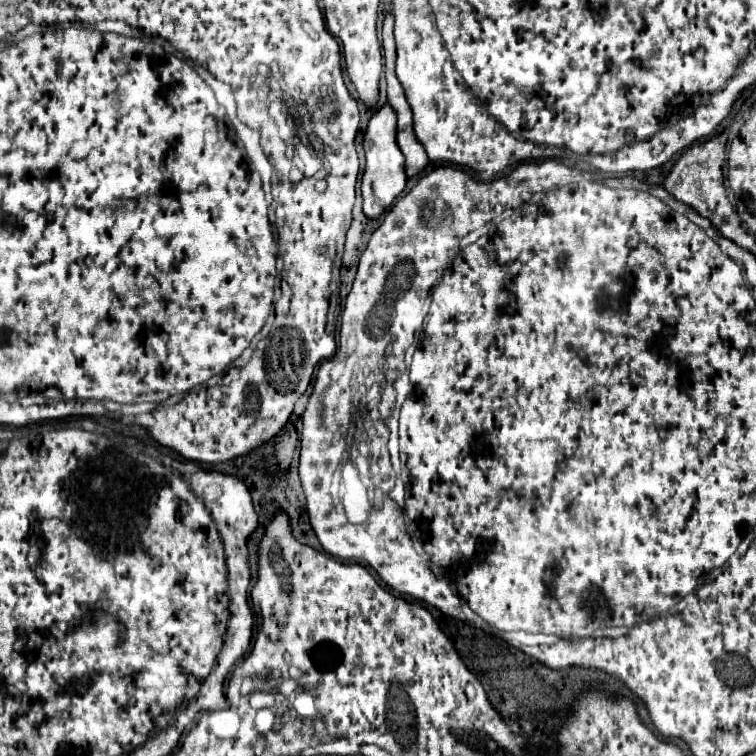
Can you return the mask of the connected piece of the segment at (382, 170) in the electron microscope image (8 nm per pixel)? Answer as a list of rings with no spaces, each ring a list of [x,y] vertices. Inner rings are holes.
[[[386,103],[378,107],[366,127],[364,133],[364,151],[366,151],[366,171],[362,177],[362,197],[364,197],[364,213],[374,219],[384,213],[392,201],[404,191],[406,187],[406,173],[404,173],[404,155],[396,145],[396,111]]]

